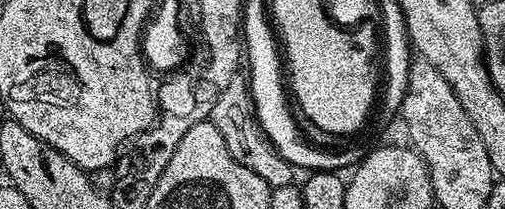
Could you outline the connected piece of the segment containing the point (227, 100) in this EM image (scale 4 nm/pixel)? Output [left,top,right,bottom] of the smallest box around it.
[211,72,295,189]

